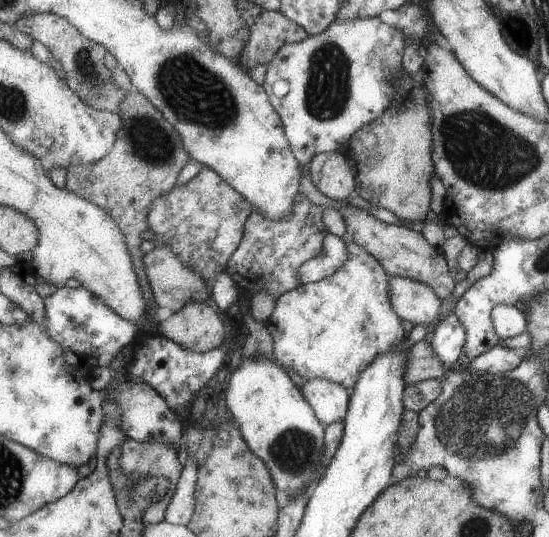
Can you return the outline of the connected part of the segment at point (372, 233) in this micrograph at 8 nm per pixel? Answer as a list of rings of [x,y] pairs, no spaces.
[[[349,204],[342,207],[339,212],[345,225],[342,239],[364,248],[367,254],[384,267],[388,275],[404,276],[425,283],[436,292],[439,300],[451,293],[455,282],[447,269],[443,254],[430,245],[421,233],[406,227],[386,224],[367,211]]]

